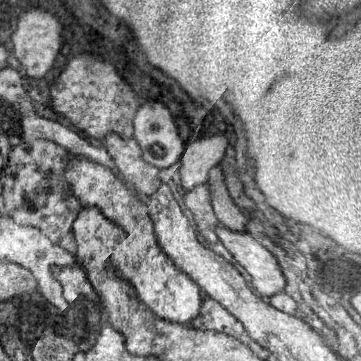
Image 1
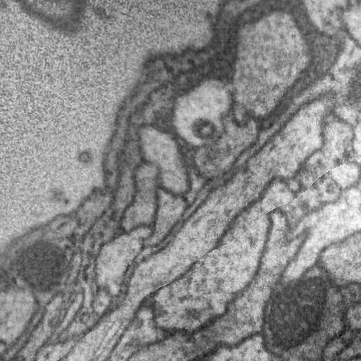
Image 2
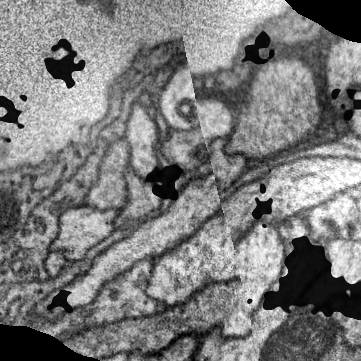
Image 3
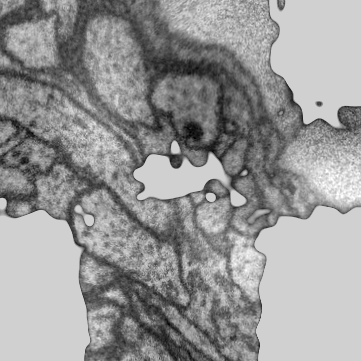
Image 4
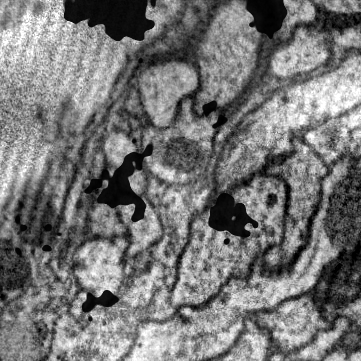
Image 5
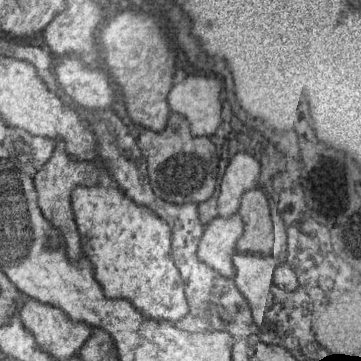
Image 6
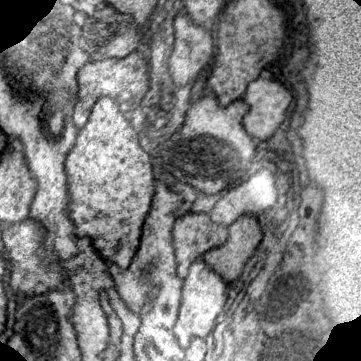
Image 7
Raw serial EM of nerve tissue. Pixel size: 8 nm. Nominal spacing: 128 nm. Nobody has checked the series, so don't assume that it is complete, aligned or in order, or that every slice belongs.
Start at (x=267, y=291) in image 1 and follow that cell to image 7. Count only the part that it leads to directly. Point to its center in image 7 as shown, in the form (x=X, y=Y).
(x=205, y=296)

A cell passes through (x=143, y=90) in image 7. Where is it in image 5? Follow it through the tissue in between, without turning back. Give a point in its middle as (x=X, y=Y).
(x=301, y=170)

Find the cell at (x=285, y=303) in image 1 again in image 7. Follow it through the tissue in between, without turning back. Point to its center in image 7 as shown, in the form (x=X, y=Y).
(x=195, y=354)

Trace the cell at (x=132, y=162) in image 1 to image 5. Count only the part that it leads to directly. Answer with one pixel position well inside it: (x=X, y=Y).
(x=176, y=155)

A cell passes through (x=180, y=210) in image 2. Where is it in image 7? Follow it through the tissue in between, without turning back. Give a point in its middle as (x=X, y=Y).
(x=194, y=236)

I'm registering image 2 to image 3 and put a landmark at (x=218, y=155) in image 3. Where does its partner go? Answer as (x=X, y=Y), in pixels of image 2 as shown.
(x=220, y=125)

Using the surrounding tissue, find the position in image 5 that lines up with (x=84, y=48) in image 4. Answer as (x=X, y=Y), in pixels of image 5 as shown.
(x=270, y=44)

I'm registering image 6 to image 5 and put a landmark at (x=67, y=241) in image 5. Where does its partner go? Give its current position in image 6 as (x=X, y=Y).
(x=294, y=219)

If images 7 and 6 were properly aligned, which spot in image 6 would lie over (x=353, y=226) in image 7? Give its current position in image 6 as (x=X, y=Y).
(x=345, y=85)

